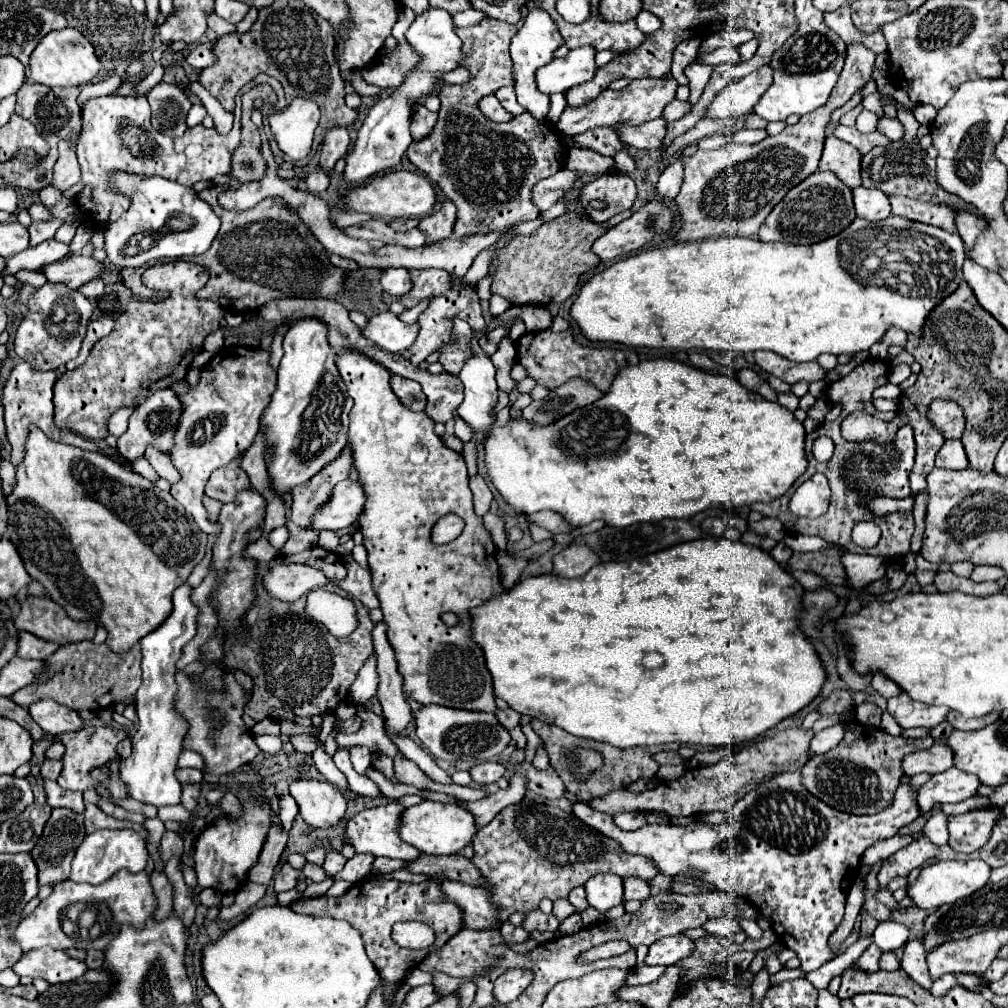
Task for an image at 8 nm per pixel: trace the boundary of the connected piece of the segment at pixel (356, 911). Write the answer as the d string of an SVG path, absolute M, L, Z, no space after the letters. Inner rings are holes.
M374 875L364 877L362 881L356 881L348 893L340 897L316 897L316 899L300 899L290 905L292 911L314 915L314 917L332 917L332 919L346 919L354 929L360 931L362 941L366 945L368 957L374 961L374 965L380 971L380 977L386 985L394 987L404 981L406 971L410 967L416 967L428 953L440 949L452 935L456 935L462 929L462 913L460 907L444 897L444 891L440 889L440 881L434 877L428 877L424 883L400 883L396 879L378 879ZM398 921L422 921L428 927L434 929L436 941L428 949L410 951L398 947L392 937L392 925Z

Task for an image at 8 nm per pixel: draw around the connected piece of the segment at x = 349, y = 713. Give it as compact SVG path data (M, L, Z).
M341 703L335 710L334 715L339 720L346 720L356 715L356 706L352 703Z

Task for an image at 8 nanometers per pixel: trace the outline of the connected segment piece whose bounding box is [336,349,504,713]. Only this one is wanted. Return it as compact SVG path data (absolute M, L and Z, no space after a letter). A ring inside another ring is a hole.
M344 349L342 353L336 353L336 367L342 375L348 395L354 399L350 413L350 453L358 471L358 481L366 495L358 525L368 551L372 589L380 601L384 623L388 625L388 641L396 653L398 671L404 677L404 691L422 705L436 703L456 709L494 713L496 703L492 677L484 661L484 651L472 641L470 611L476 605L490 601L490 597L498 597L504 587L500 583L496 545L492 543L482 517L474 513L464 457L444 445L444 441L434 433L434 423L426 413L414 413L400 405L388 383L390 373L380 363L372 361L360 351ZM446 513L460 515L466 527L452 543L430 545L430 529ZM446 611L454 611L460 617L458 627L448 627L442 623L440 615Z

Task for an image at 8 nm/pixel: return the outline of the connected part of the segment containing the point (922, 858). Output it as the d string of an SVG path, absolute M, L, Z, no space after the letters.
M922 835L884 861L878 873L878 883L880 887L886 887L892 879L906 877L912 869L922 867L928 859L962 859L962 857L964 857L962 853L952 851L948 845L938 847L926 835Z

